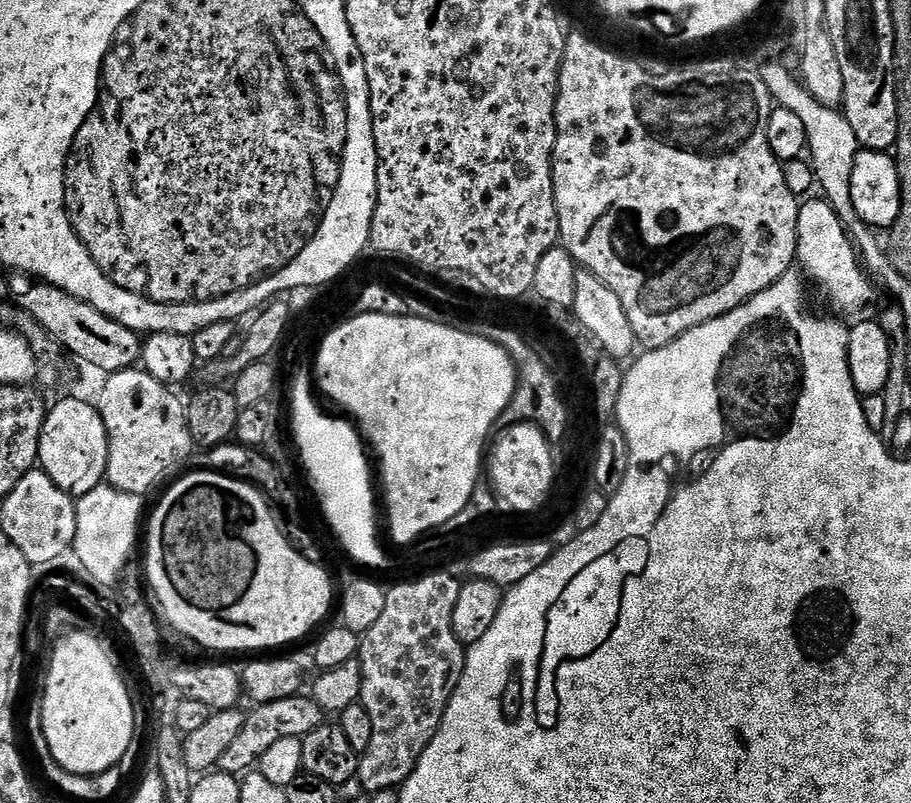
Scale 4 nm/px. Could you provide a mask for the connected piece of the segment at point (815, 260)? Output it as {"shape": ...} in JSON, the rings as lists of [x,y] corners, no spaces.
{"shape":[[[824,198],[812,199],[805,199],[800,205],[796,227],[796,260],[801,264],[799,267],[803,275],[816,283],[817,290],[838,311],[856,312],[873,300],[873,279],[862,267],[856,247],[828,201]]]}

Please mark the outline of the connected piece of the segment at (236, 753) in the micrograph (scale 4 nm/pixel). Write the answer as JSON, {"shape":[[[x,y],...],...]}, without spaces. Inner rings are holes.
{"shape":[[[308,694],[278,698],[278,702],[257,704],[251,710],[253,712],[249,711],[245,715],[242,730],[238,730],[234,742],[230,742],[230,747],[226,754],[222,754],[218,765],[219,771],[227,772],[230,776],[239,777],[247,773],[259,761],[260,756],[266,754],[266,750],[270,750],[270,746],[274,746],[274,742],[279,742],[281,738],[303,738],[326,722],[326,713]]]}

